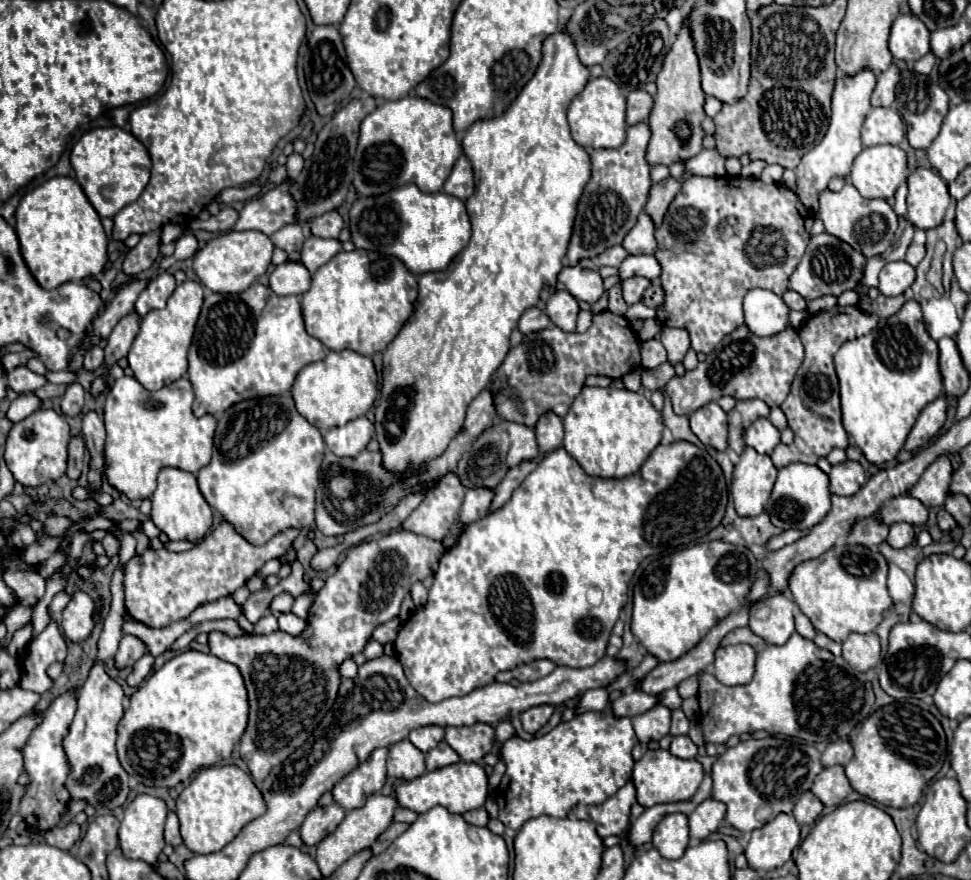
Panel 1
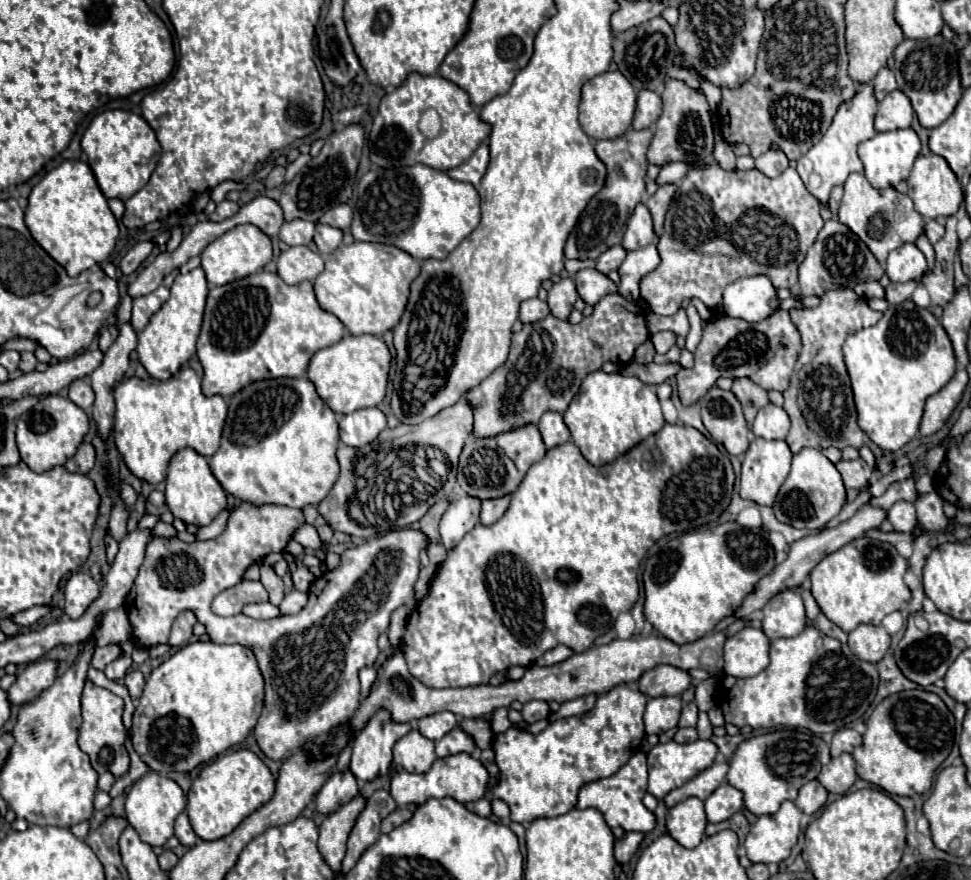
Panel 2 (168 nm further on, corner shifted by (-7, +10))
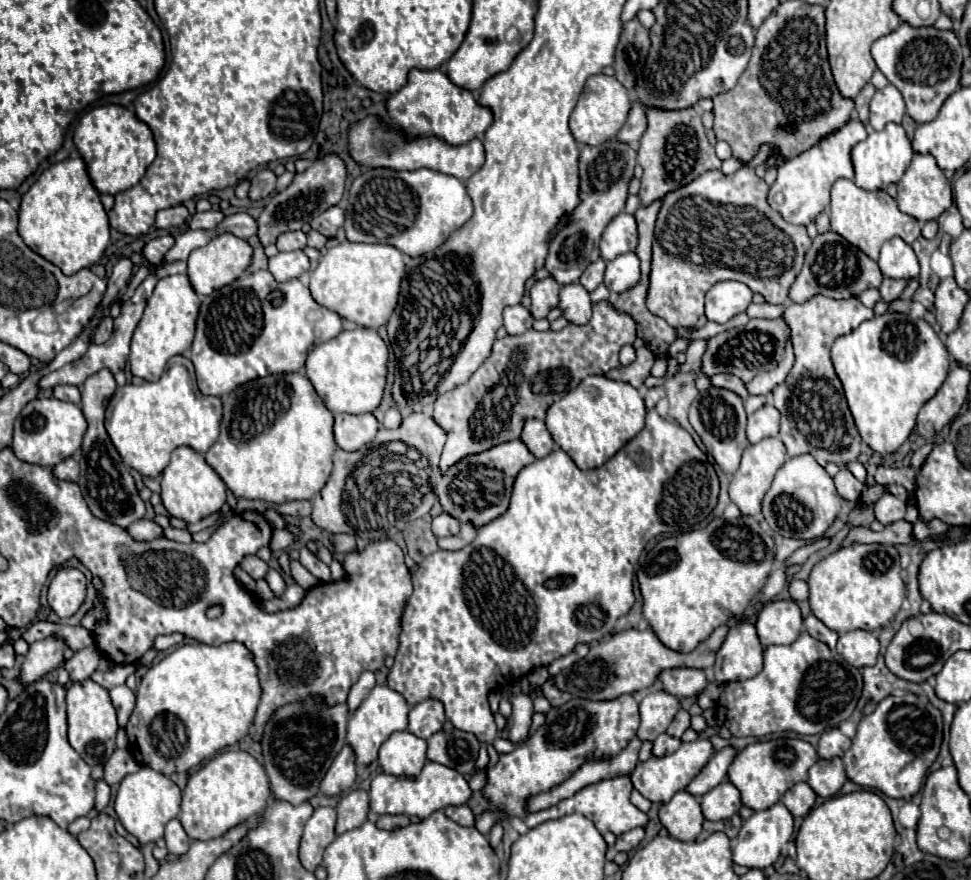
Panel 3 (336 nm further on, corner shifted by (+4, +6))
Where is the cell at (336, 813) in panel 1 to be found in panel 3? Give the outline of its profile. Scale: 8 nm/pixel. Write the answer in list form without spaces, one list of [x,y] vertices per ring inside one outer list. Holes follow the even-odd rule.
[[[344,745],[344,749],[336,755],[330,769],[326,771],[326,775],[324,775],[322,783],[320,783],[320,793],[328,795],[328,797],[342,795],[352,787],[354,781],[356,781],[354,753],[352,753],[352,749],[348,745]]]

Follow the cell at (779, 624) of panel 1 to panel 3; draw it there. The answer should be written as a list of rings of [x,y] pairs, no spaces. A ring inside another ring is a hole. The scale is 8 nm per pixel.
[[[772,599],[768,601],[756,619],[756,629],[760,643],[768,645],[790,645],[802,627],[802,615],[792,599]]]

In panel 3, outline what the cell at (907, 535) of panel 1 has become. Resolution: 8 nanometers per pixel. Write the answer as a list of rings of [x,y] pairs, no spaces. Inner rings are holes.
[[[886,493],[884,497],[880,497],[874,505],[874,513],[876,513],[876,519],[882,523],[882,525],[892,525],[900,519],[904,519],[906,515],[906,503],[892,495],[892,493]]]

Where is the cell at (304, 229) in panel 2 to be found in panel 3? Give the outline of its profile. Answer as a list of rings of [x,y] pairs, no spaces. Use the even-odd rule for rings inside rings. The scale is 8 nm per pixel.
[[[288,231],[276,239],[276,247],[280,251],[296,251],[306,247],[306,235],[302,231]]]

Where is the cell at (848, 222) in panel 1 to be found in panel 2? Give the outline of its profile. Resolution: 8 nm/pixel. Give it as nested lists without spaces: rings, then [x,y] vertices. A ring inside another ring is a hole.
[[[851,173],[845,181],[845,193],[839,207],[839,221],[847,225],[877,257],[877,261],[885,266],[887,253],[901,247],[903,243],[915,243],[919,235],[925,233],[925,219],[913,209],[913,201],[899,193],[897,189],[875,189],[867,181],[863,173]]]

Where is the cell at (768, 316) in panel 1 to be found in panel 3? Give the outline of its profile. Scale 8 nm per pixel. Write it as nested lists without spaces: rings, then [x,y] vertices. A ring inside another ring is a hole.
[[[720,281],[706,293],[708,321],[726,323],[752,303],[752,289],[740,281]]]

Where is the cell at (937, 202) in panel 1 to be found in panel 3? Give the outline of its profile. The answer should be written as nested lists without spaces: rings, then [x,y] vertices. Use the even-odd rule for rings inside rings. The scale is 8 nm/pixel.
[[[914,153],[914,159],[902,179],[898,181],[898,209],[918,221],[932,221],[938,219],[950,205],[952,205],[952,187],[940,167],[936,165],[936,159],[932,155]]]

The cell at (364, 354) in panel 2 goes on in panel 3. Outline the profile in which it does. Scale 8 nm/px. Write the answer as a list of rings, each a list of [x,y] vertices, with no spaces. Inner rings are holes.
[[[374,329],[342,331],[332,341],[316,345],[306,359],[306,377],[332,413],[372,413],[382,401],[386,385],[388,347]]]

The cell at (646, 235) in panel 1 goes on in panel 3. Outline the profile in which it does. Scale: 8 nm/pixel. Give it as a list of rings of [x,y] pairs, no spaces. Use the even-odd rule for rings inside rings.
[[[630,213],[616,215],[610,225],[604,231],[604,237],[600,241],[600,253],[606,261],[634,251],[638,245],[638,231],[636,231],[636,219]]]

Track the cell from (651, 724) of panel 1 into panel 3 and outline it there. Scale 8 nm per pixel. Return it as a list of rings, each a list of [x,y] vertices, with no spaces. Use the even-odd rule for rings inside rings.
[[[652,689],[640,703],[638,739],[654,741],[658,735],[666,733],[678,709],[680,709],[680,703],[676,697],[672,697],[670,693],[664,693],[662,689]]]

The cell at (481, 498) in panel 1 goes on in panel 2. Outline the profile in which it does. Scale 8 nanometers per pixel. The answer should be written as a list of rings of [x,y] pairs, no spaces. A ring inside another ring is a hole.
[[[469,495],[451,501],[439,521],[439,535],[445,549],[453,549],[479,523],[479,507],[479,499]]]

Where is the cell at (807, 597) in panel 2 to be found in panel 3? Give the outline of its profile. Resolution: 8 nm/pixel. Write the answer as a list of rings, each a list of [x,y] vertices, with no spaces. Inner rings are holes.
[[[792,581],[790,583],[790,595],[794,601],[806,601],[808,599],[808,585],[806,581]]]

